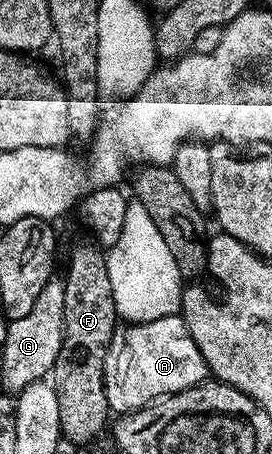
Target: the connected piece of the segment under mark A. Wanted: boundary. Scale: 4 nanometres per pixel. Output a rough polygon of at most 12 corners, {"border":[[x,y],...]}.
{"border":[[183,316],[124,323],[104,364],[132,413],[208,376]]}

